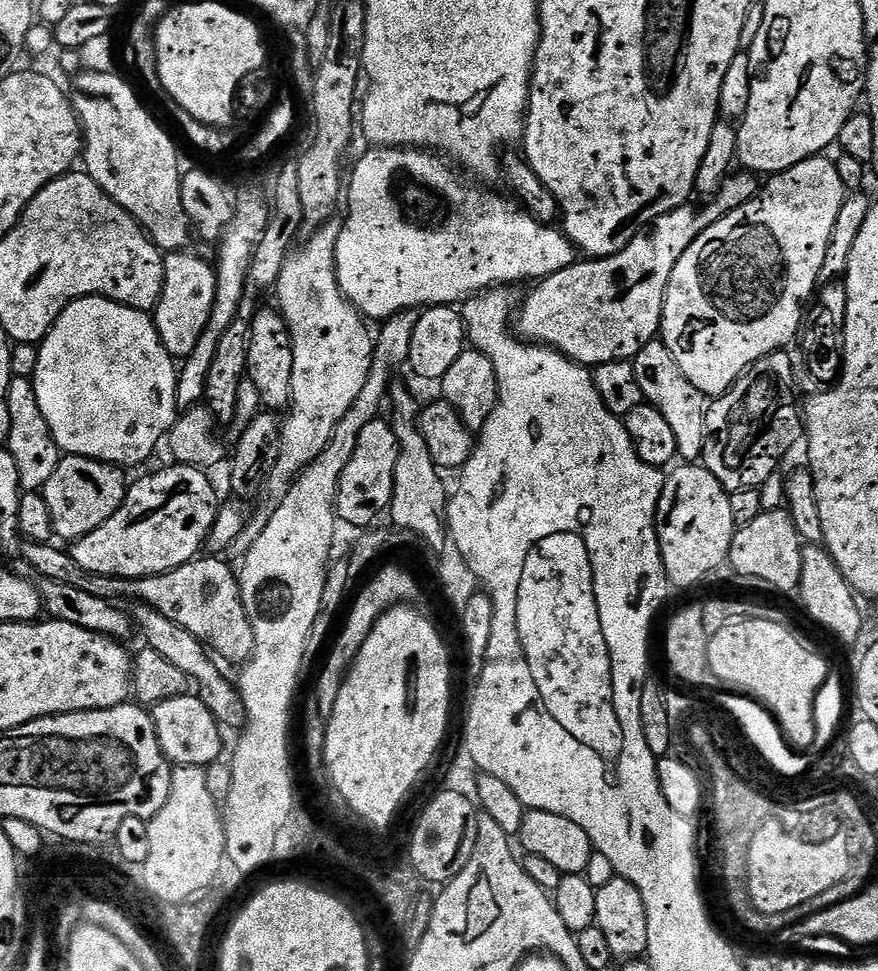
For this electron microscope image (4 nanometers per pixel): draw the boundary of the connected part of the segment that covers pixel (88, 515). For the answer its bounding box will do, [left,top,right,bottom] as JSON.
[42,455,130,542]

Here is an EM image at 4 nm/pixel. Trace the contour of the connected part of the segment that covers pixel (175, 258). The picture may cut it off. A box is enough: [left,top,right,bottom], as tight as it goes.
[154,250,216,358]

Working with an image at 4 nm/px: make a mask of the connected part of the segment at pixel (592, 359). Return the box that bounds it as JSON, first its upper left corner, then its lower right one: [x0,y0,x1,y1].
[514,170,754,366]

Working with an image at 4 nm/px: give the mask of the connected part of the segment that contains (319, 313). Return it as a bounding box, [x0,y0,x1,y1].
[250,222,373,529]

